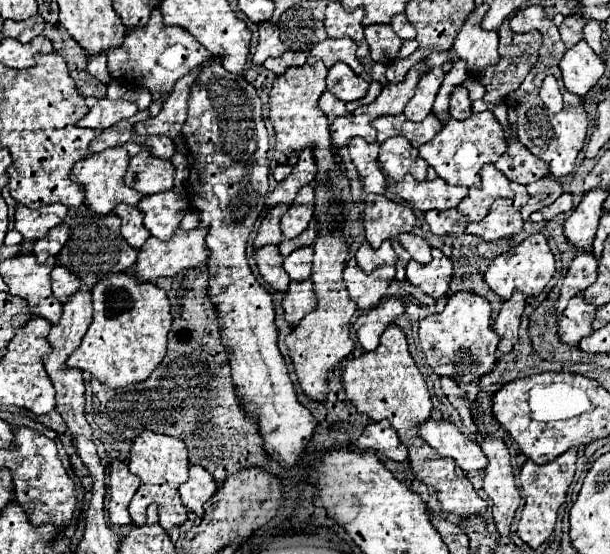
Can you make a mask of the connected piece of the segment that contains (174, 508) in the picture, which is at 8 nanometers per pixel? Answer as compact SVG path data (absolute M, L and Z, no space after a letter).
M144 431L138 437L134 437L132 449L130 449L130 471L140 477L140 487L130 503L130 515L134 525L146 523L146 509L150 503L156 503L160 509L160 525L170 531L174 525L182 525L186 521L188 509L180 501L178 487L188 479L188 451L186 445L176 437L166 437L158 433Z

